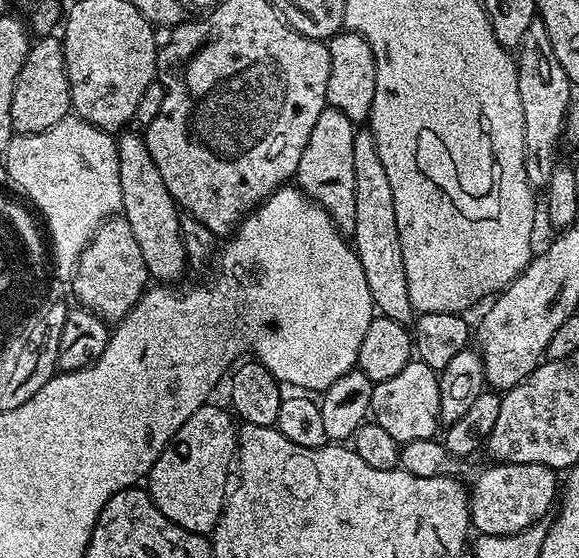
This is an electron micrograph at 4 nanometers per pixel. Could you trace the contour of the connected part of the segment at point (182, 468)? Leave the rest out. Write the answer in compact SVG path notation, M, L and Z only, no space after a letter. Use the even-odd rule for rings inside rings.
M216 402L199 406L199 410L195 410L195 414L191 414L183 426L179 426L172 442L165 447L163 454L159 454L155 466L151 466L149 471L149 496L163 515L171 522L183 526L183 530L212 533L213 527L219 522L221 511L225 509L231 469L237 455L239 431L234 413L228 407L225 408L220 408Z

